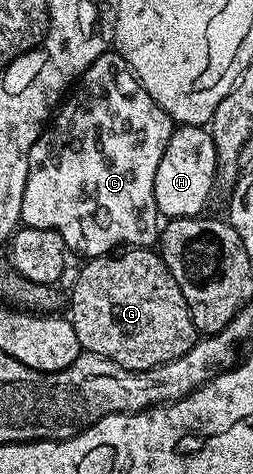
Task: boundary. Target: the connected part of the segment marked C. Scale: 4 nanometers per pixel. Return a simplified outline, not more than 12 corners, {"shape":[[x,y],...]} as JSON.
{"shape":[[105,50],[32,143],[20,223],[155,244],[174,120]]}

